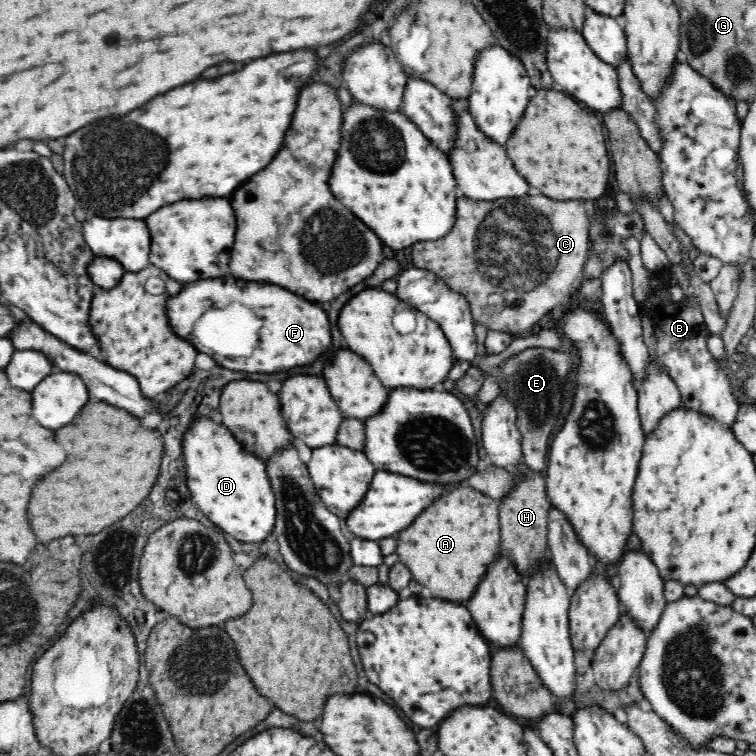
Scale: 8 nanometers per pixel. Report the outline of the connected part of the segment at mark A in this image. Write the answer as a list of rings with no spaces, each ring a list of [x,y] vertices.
[[[459,483],[458,486],[464,486],[464,488],[460,488],[460,490],[456,490],[456,492],[452,492],[452,494],[448,494],[448,496],[444,496],[444,498],[440,498],[432,508],[428,508],[406,532],[402,532],[400,534],[400,540],[398,540],[398,548],[396,548],[396,553],[399,556],[399,561],[404,563],[408,571],[412,574],[413,580],[416,582],[420,582],[422,586],[426,586],[430,592],[432,592],[432,596],[434,598],[442,598],[442,600],[448,600],[448,602],[456,602],[456,604],[466,604],[469,600],[474,596],[474,592],[476,592],[476,588],[478,588],[478,584],[480,584],[480,580],[484,580],[484,576],[486,576],[486,572],[490,570],[490,564],[492,562],[496,562],[496,556],[501,556],[501,532],[499,527],[499,509],[500,502],[493,500],[490,496],[482,496],[481,492],[474,490],[474,488],[470,487],[467,483],[462,485]]]

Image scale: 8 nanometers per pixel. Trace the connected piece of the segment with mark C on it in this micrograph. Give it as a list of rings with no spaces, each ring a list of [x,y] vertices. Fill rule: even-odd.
[[[460,195],[456,200],[456,212],[456,224],[446,238],[412,245],[413,266],[433,271],[454,292],[464,296],[470,305],[473,322],[486,330],[498,330],[513,336],[537,330],[541,318],[574,292],[583,274],[590,244],[589,228],[593,226],[584,204],[578,200],[550,200],[546,196],[482,201]]]

